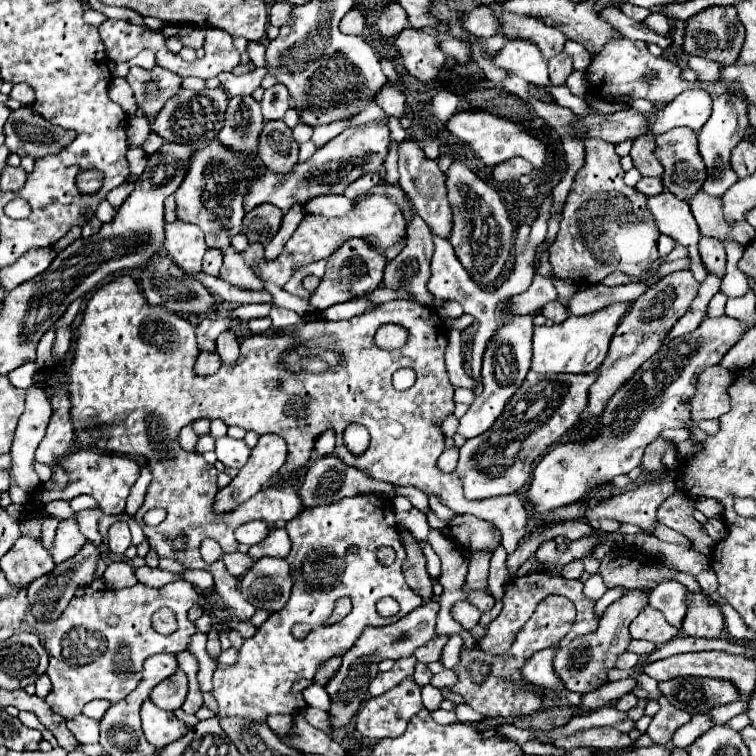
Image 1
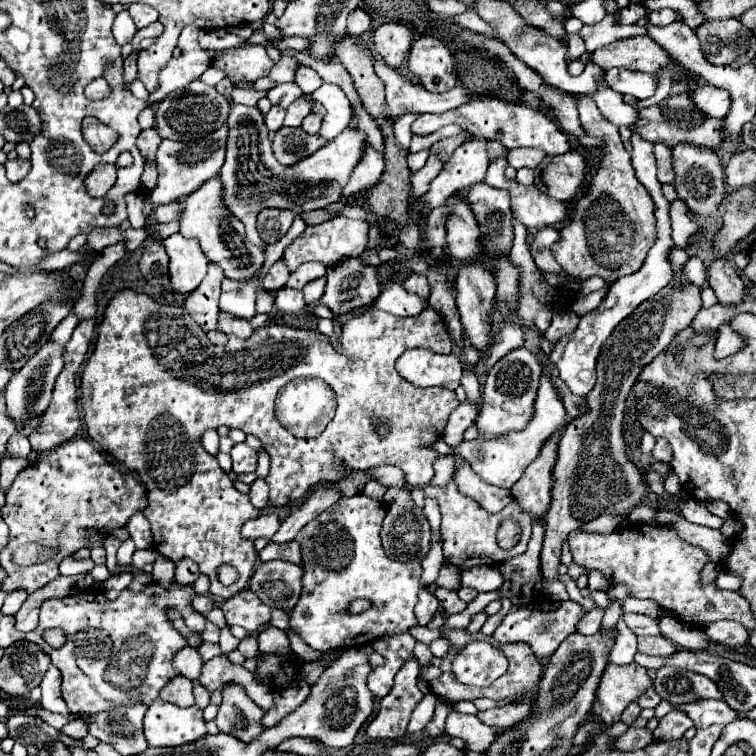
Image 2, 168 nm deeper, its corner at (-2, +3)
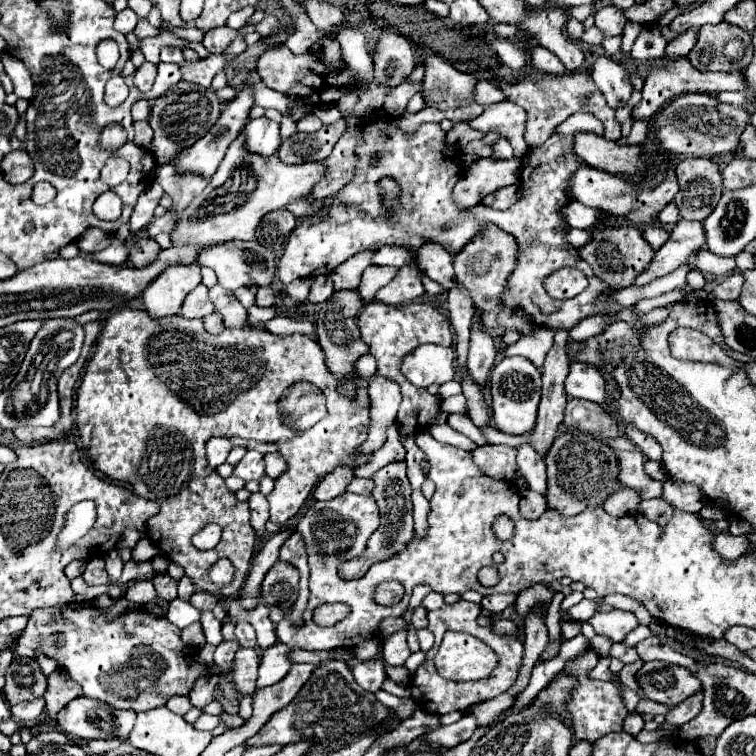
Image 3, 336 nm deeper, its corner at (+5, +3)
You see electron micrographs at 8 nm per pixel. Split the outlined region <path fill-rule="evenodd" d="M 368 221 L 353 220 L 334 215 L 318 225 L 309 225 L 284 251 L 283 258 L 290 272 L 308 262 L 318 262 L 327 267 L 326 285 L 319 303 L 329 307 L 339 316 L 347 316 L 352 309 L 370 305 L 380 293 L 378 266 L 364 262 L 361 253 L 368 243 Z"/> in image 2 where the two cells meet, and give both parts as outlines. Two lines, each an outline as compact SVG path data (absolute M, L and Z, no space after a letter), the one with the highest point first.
M334 215L318 225L309 225L284 251L283 258L290 272L294 272L308 262L318 262L326 267L337 265L342 259L358 257L366 251L368 243L368 221L353 220Z
M362 256L342 259L326 270L326 285L319 303L339 316L370 305L380 293L378 266L364 262Z

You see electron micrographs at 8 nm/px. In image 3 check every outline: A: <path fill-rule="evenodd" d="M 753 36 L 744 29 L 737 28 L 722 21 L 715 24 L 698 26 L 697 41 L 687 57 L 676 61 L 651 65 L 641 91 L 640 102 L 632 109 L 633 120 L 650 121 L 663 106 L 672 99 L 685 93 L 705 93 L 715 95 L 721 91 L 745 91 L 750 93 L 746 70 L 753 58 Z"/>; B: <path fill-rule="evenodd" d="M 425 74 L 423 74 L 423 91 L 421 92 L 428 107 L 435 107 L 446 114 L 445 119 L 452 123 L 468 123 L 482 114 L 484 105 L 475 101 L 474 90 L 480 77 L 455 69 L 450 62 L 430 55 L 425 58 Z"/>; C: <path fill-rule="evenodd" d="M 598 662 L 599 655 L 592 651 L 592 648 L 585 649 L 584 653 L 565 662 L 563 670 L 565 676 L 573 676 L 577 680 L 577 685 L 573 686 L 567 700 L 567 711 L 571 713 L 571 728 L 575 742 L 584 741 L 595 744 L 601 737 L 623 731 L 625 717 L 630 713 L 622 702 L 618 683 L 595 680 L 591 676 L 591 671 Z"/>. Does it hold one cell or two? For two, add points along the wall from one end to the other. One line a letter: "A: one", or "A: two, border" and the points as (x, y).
A: two, border (686, 58), (700, 71), (730, 71), (732, 69), (743, 69), (745, 71)
B: one
C: one

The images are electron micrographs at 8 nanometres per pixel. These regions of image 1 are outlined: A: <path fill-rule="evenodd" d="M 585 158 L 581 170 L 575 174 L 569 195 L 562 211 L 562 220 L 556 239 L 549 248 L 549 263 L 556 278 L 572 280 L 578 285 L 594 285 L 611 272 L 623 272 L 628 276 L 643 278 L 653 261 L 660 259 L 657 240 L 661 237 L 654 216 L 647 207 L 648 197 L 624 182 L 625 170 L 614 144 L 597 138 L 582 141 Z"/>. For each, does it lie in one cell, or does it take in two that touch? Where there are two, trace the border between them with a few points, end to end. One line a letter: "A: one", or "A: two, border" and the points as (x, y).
A: one

